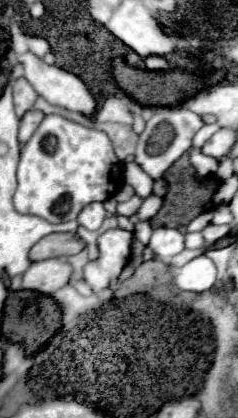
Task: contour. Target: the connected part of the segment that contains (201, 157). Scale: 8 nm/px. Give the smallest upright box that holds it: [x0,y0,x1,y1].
[191,149,219,177]

